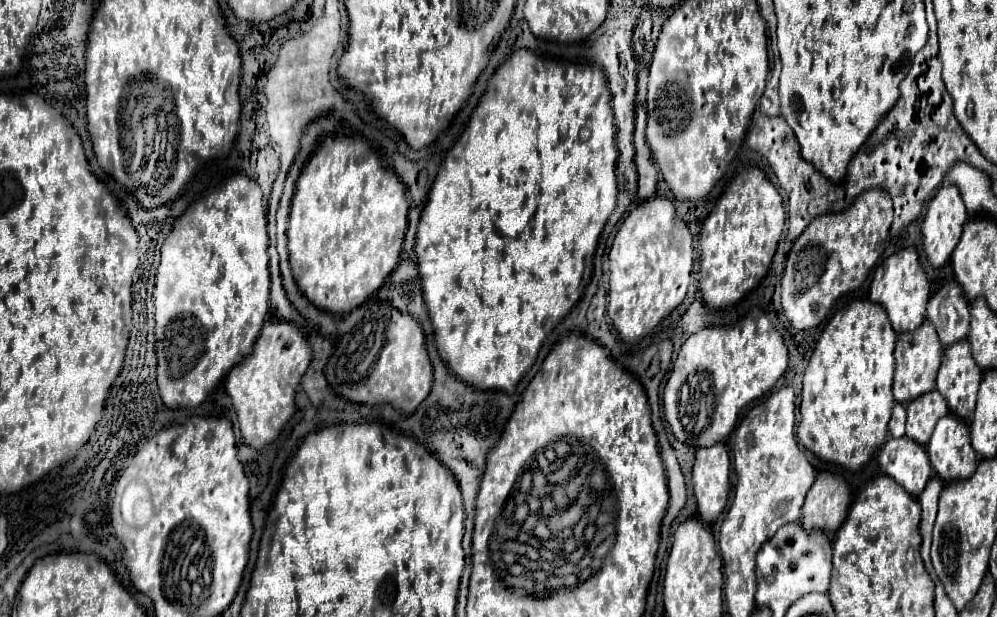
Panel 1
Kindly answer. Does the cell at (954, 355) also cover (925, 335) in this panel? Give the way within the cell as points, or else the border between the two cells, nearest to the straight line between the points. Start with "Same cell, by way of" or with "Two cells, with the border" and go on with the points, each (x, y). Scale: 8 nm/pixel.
Two cells, with the border (936, 388), (936, 380), (939, 367), (941, 366), (944, 348)

